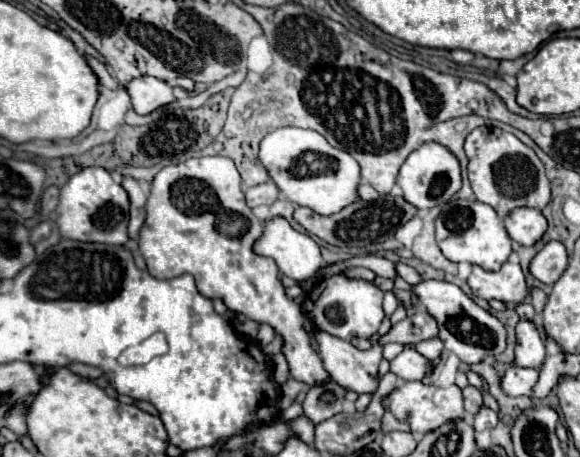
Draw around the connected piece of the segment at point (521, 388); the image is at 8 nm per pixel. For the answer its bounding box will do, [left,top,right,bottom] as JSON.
[502,366,538,396]

